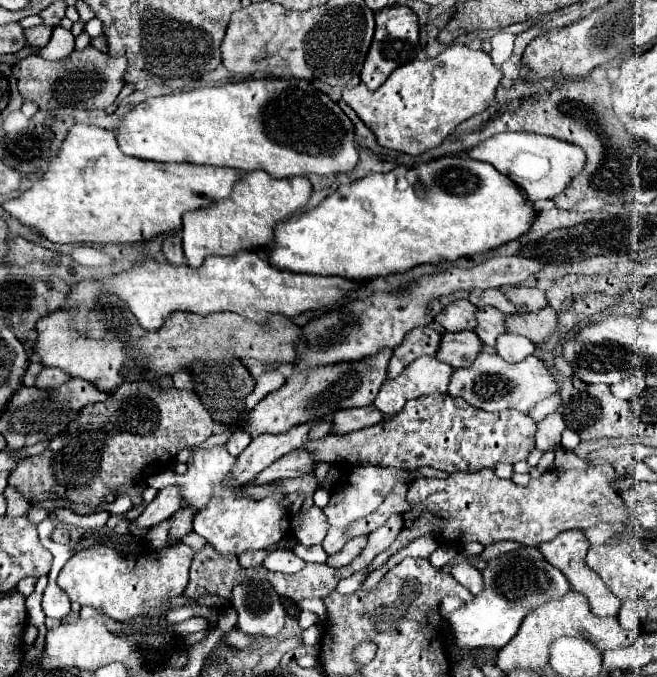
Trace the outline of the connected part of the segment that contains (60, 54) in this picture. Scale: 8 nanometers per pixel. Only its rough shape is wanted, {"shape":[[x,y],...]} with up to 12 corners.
{"shape":[[61,25],[41,49],[45,59],[63,59],[75,49],[75,37]]}

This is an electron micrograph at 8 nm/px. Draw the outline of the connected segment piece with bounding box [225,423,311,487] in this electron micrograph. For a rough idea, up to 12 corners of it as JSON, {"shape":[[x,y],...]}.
{"shape":[[309,427],[255,437],[225,487],[247,485],[265,467],[307,441]]}

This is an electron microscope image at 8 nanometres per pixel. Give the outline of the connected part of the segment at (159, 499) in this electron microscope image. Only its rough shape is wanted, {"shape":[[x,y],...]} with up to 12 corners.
{"shape":[[165,487],[135,519],[153,527],[183,507],[181,489]]}

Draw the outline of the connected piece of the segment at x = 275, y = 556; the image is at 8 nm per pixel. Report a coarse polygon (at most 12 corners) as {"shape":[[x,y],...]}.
{"shape":[[275,549],[263,567],[279,573],[297,573],[305,567],[293,551]]}

